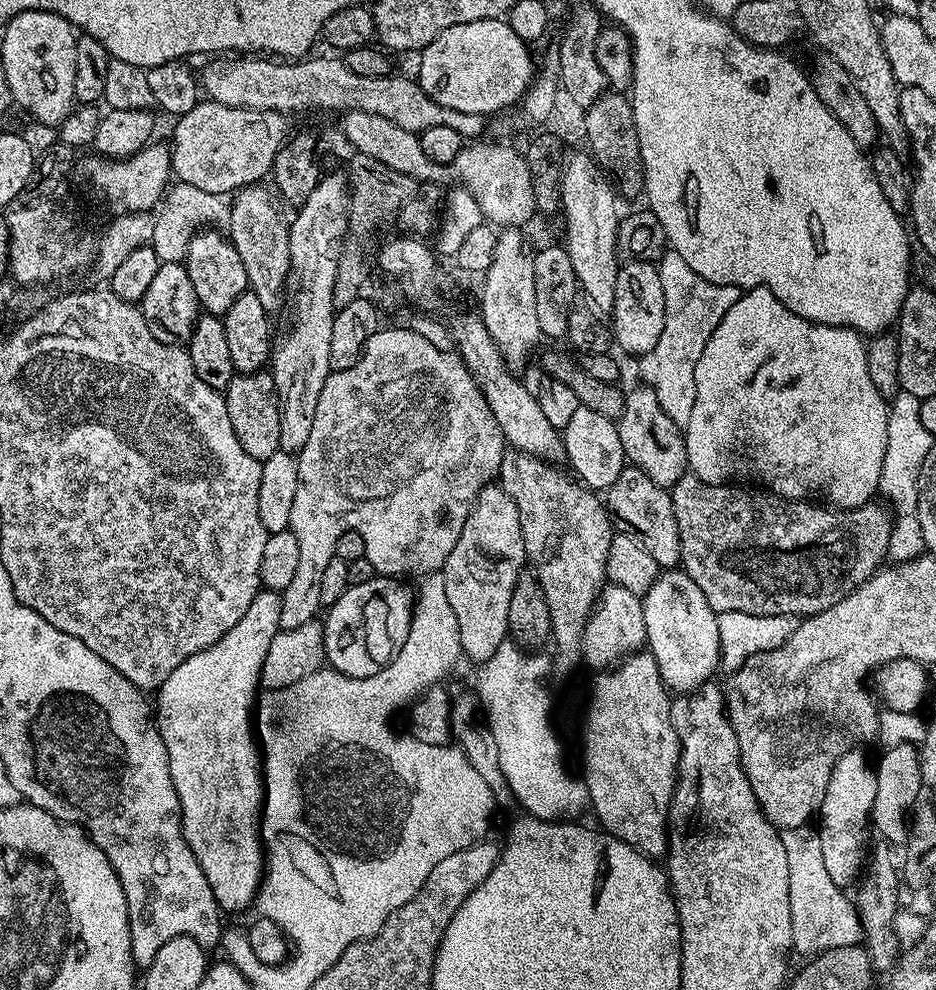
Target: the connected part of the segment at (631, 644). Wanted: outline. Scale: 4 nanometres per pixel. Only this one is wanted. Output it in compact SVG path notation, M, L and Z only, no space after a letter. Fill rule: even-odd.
M609 583L601 591L593 613L588 617L588 623L584 625L582 658L592 668L612 666L625 656L643 649L647 639L643 599L626 590L626 586Z

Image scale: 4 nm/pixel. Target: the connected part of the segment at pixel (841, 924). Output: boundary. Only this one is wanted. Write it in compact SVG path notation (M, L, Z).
M812 826L792 827L780 832L782 844L787 852L787 861L790 867L790 914L791 914L791 938L793 951L803 958L811 958L819 955L826 949L834 949L838 946L850 946L860 944L864 939L864 927L861 925L860 912L855 903L844 896L845 891L838 887L830 879L822 857L822 845L819 831Z

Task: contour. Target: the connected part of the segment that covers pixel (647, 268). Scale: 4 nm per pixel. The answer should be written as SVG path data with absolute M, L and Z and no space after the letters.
M632 258L619 265L610 319L611 335L616 348L618 346L622 351L629 352L633 358L639 358L654 350L658 337L662 334L664 321L662 278L658 278L658 267L655 263Z

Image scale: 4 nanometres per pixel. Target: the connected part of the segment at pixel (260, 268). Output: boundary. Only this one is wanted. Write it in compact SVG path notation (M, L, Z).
M249 186L239 189L232 196L232 213L229 215L226 235L238 250L242 266L246 266L249 289L256 292L268 310L272 310L279 300L281 303L282 293L288 283L290 238L288 224L276 209L277 201L269 189L268 192L264 186Z

